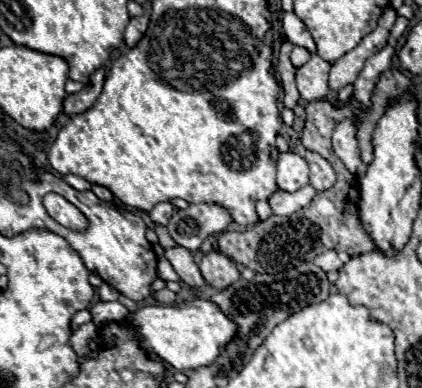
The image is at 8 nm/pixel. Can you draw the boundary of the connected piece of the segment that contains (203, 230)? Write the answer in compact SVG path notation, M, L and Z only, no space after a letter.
M192 203L186 209L178 209L170 223L168 233L172 239L188 251L200 247L200 243L210 237L226 231L232 225L230 213L218 203Z

